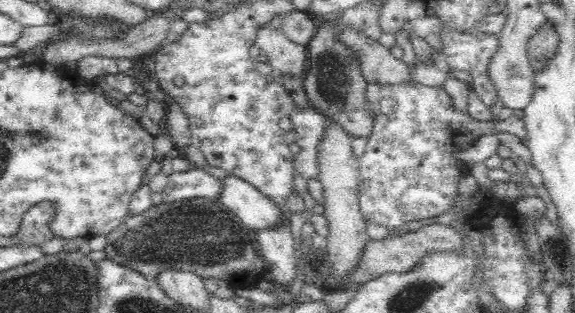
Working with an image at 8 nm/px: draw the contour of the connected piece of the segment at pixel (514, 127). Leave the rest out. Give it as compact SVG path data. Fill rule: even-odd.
M406 79L404 82L366 82L364 87L364 102L365 102L365 112L372 117L373 129L370 131L368 137L368 143L366 143L366 151L358 159L359 163L359 185L358 185L358 197L359 197L359 208L361 212L361 217L364 222L376 223L380 227L386 227L390 232L396 232L400 229L402 225L406 223L412 223L412 221L427 220L429 218L434 218L446 211L452 209L453 202L458 195L458 185L460 185L460 179L464 175L470 173L470 167L464 164L462 159L456 157L456 153L460 151L466 151L468 147L472 147L480 139L480 137L488 137L488 135L498 135L498 133L508 133L512 135L513 138L518 137L520 143L528 148L530 145L530 138L528 138L528 130L526 130L526 123L524 119L518 119L518 117L511 116L509 119L504 119L504 121L498 121L498 123L491 122L478 122L472 115L469 115L468 109L461 109L459 103L456 103L456 98L452 98L450 92L448 92L445 85L428 86L416 83L412 79Z

